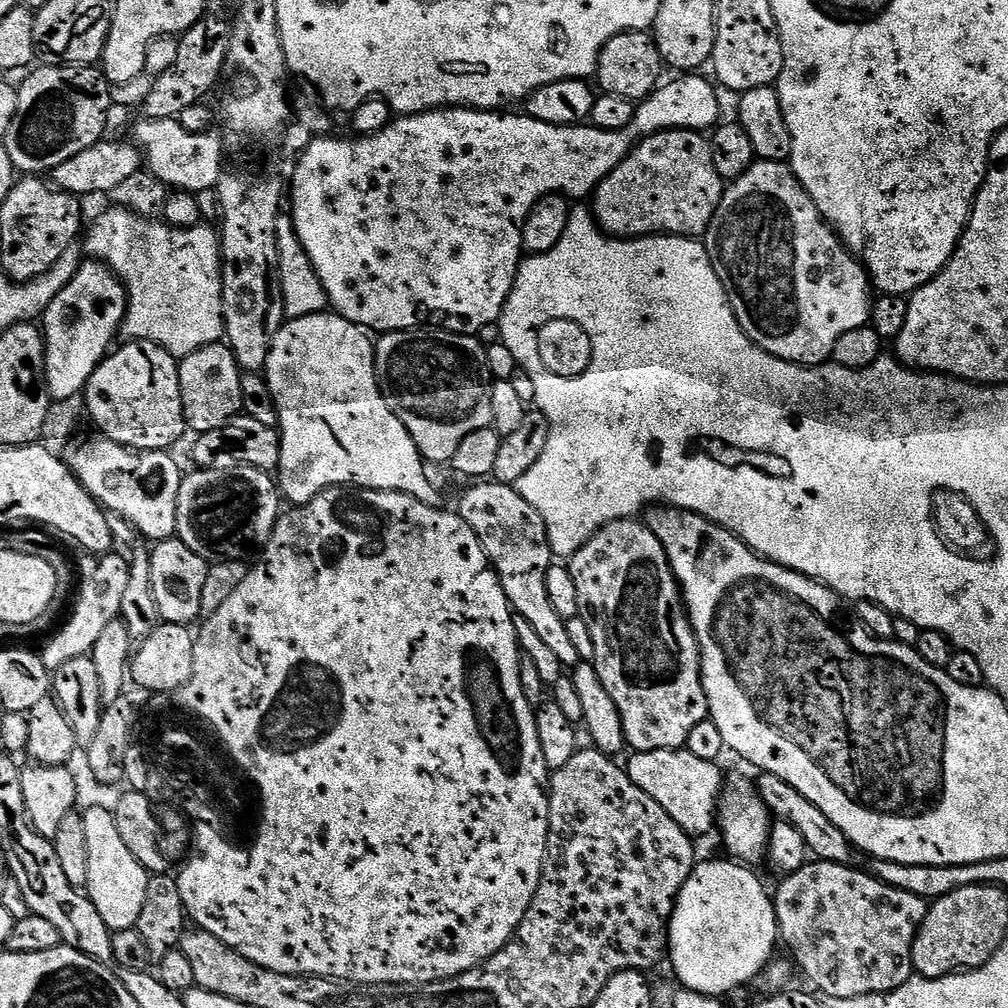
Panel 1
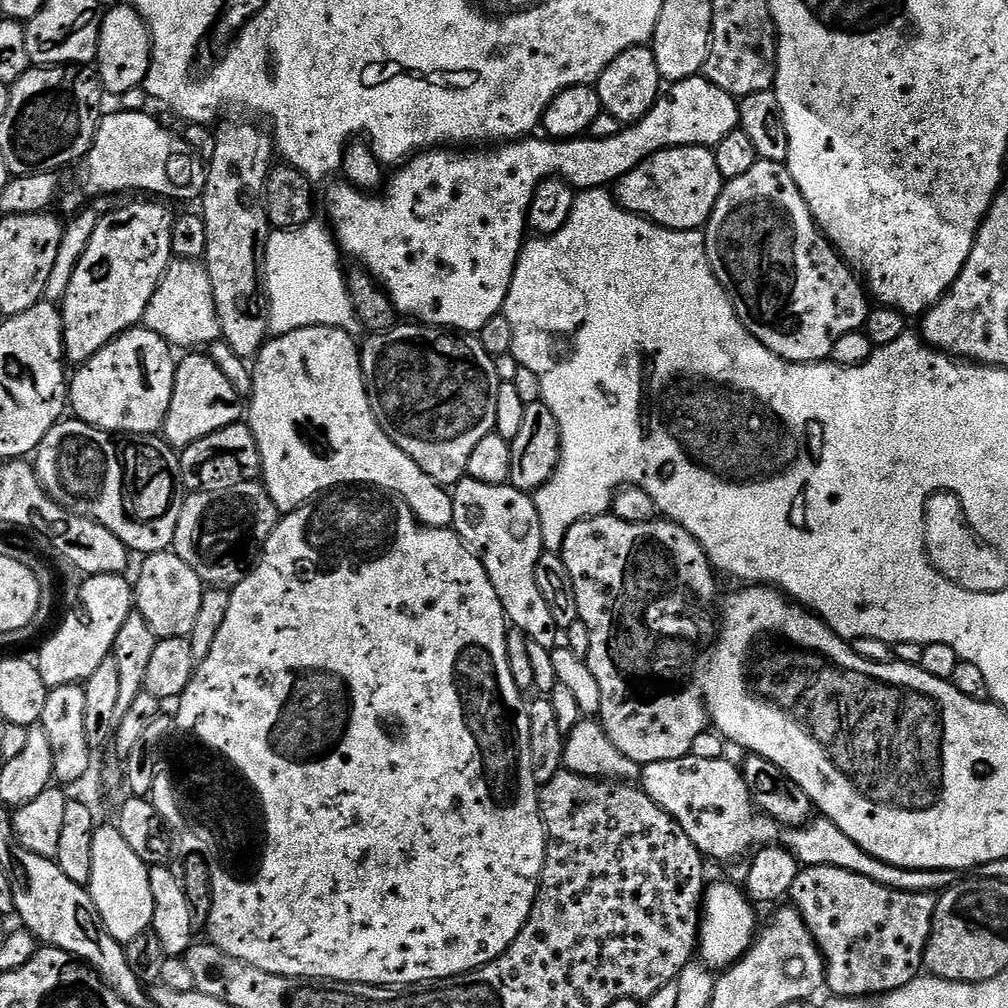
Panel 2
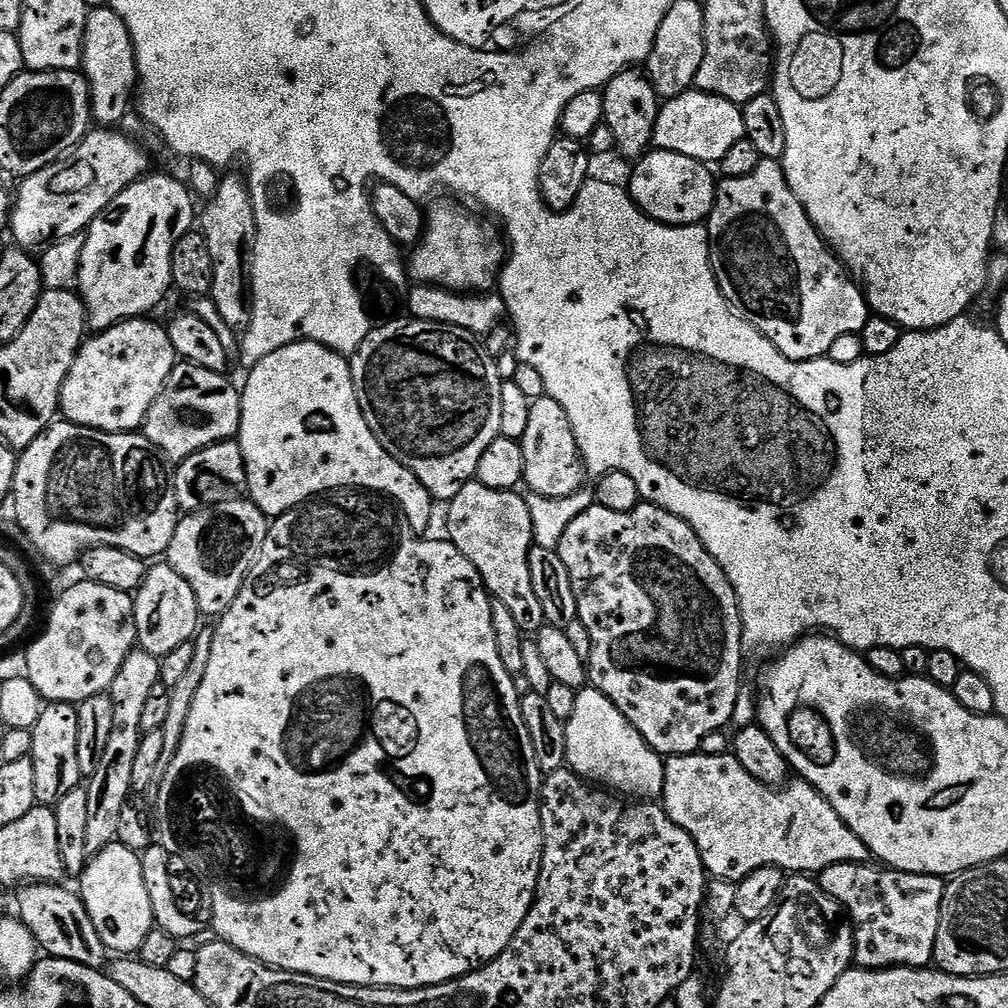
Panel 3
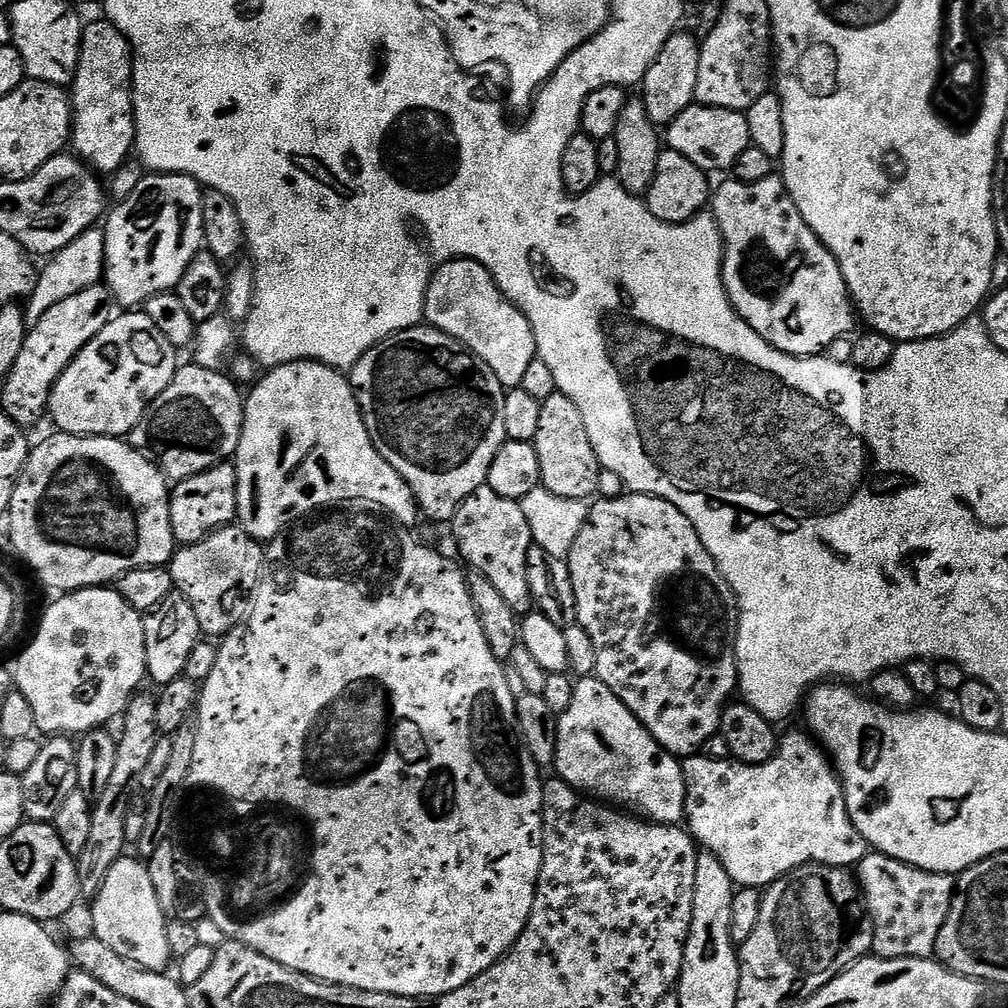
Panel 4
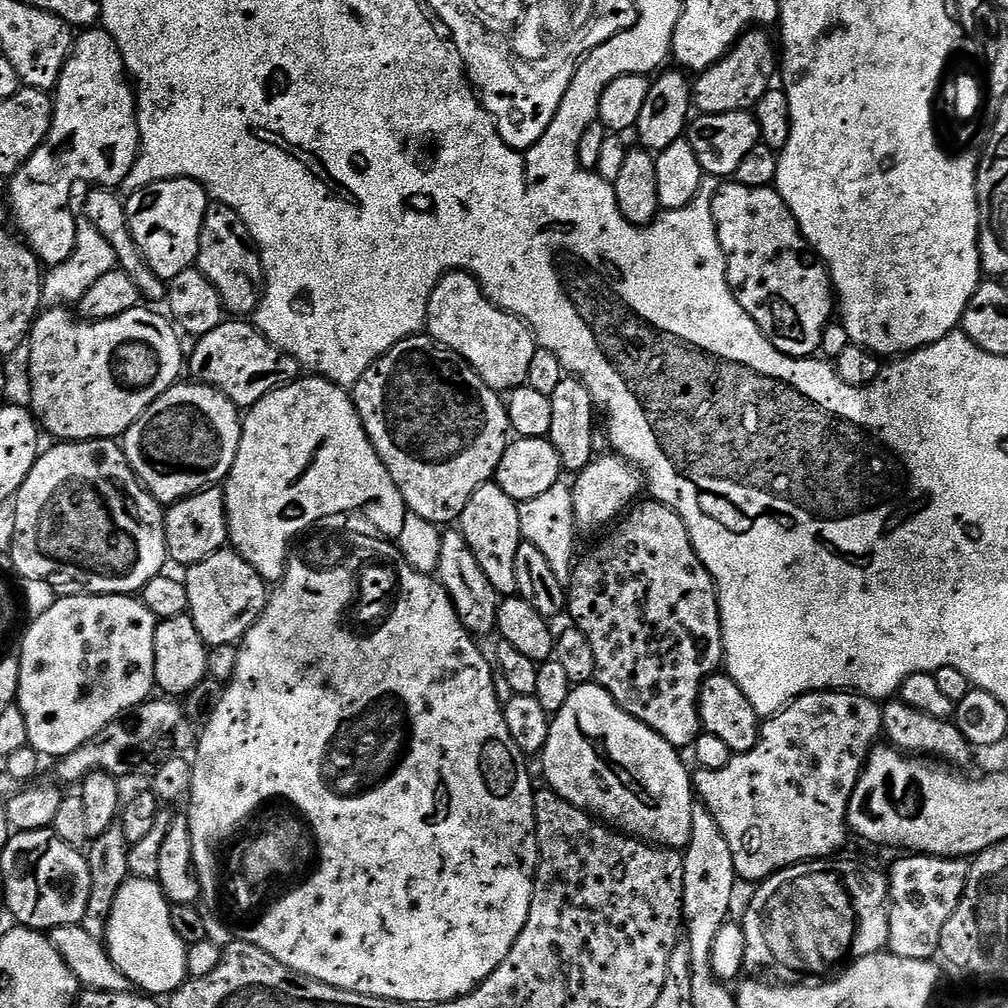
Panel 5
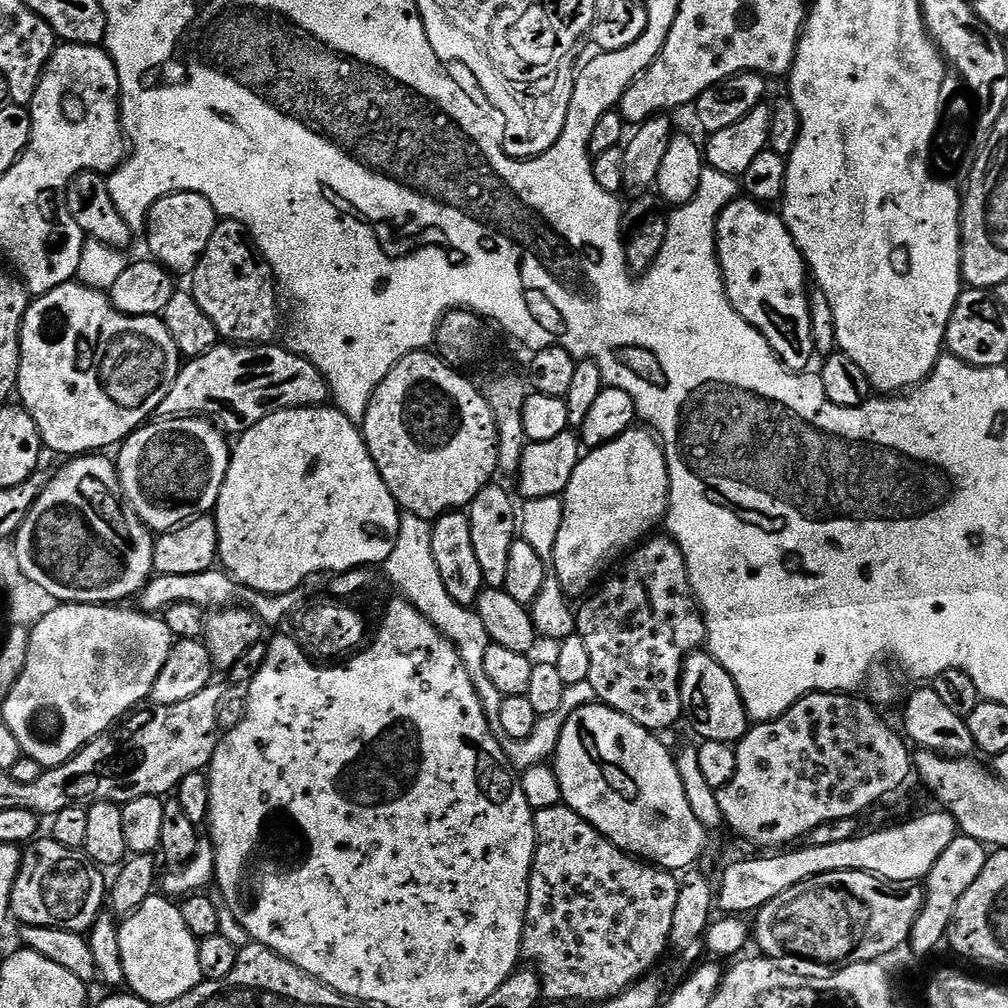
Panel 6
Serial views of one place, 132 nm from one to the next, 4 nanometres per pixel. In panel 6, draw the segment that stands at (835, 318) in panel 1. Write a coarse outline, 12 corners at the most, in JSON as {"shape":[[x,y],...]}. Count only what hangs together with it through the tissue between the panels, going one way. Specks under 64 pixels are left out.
{"shape":[[728,203],[716,256],[734,310],[793,370],[817,355],[810,269],[783,215]]}

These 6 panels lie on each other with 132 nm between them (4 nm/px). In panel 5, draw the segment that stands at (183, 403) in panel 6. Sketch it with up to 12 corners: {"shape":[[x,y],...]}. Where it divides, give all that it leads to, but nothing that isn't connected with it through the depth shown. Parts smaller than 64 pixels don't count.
{"shape":[[228,318],[186,360],[241,410],[301,375],[255,323]]}

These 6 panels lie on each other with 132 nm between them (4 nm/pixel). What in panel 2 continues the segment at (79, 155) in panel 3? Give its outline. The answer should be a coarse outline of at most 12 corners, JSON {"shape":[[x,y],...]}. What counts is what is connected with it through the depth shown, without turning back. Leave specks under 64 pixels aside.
{"shape":[[148,112],[101,115],[88,196],[199,201],[206,162]]}

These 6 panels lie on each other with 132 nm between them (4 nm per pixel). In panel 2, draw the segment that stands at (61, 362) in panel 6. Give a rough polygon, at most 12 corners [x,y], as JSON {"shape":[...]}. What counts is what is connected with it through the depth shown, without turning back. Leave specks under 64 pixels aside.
{"shape":[[143,326],[70,376],[70,412],[104,432],[159,433],[177,357]]}

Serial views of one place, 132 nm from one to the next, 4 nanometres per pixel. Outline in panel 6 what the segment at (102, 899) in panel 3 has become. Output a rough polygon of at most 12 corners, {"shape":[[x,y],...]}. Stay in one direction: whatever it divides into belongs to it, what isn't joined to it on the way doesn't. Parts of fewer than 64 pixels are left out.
{"shape":[[154,894],[120,924],[131,995],[167,1006],[201,982],[198,941]]}

